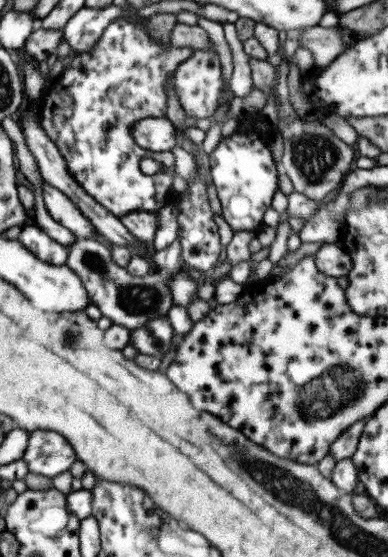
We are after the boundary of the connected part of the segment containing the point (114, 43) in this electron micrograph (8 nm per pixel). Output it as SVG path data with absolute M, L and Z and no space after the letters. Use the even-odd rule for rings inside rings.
M120 17L109 25L94 49L74 55L74 59L61 77L45 88L39 101L40 124L64 155L73 177L76 177L81 187L84 187L91 197L94 197L119 219L133 212L155 213L157 209L180 199L179 193L171 192L173 177L175 177L173 168L175 157L170 153L151 154L151 151L135 141L132 127L140 119L165 118L167 115L167 93L165 92L167 77L172 75L170 80L174 89L173 79L176 69L187 61L193 52L194 49L189 47L165 49L160 41L154 41L148 32L133 24L133 21ZM150 156L160 164L160 168L157 173L146 175L141 171L141 159Z

